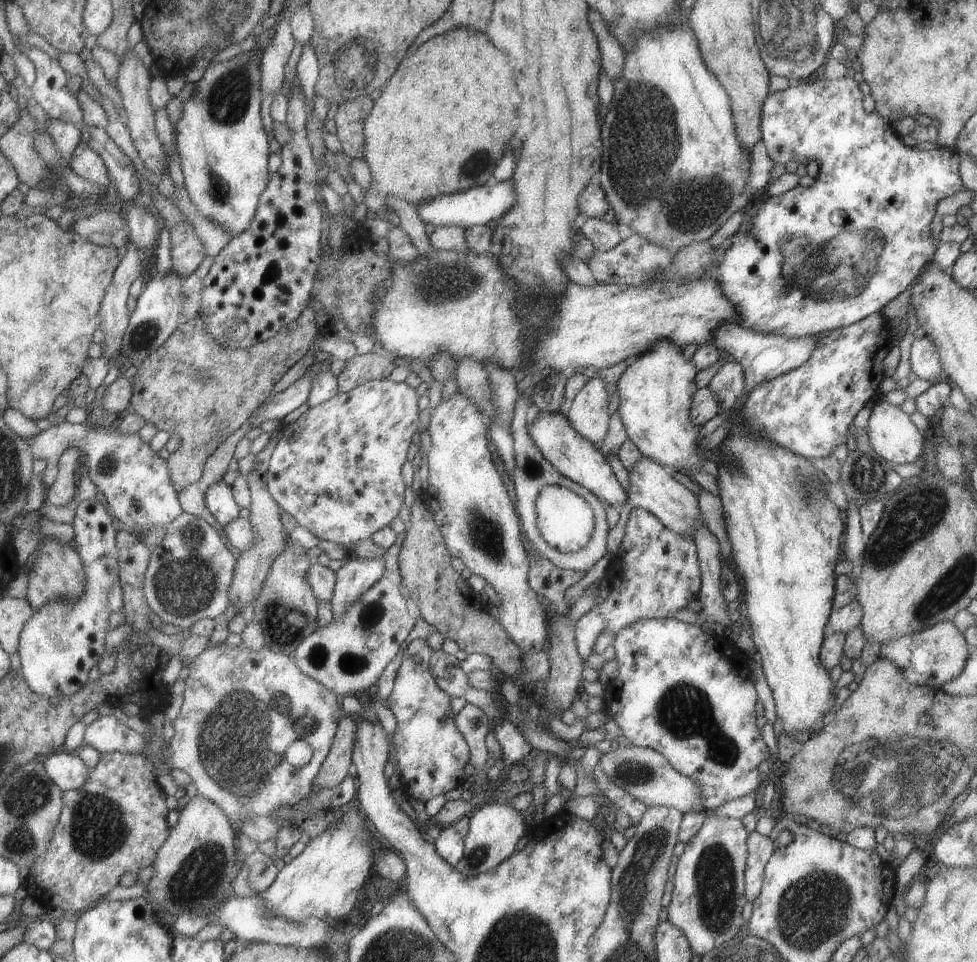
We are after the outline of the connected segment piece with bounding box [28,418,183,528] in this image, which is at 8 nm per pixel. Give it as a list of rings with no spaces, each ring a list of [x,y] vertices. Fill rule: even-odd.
[[[108,418],[103,424],[72,424],[63,421],[38,432],[28,440],[32,460],[44,458],[47,465],[41,480],[51,487],[56,477],[57,460],[64,450],[76,447],[85,459],[86,470],[97,490],[106,498],[106,508],[125,526],[150,527],[170,524],[183,513],[180,501],[168,472],[168,462],[161,452],[154,451],[137,433],[123,434],[117,420]]]

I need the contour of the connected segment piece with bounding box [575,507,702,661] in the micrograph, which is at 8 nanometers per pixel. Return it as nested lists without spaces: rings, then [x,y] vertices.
[[[634,507],[625,526],[625,536],[620,544],[619,551],[615,554],[614,566],[620,566],[620,574],[610,576],[610,594],[604,602],[596,602],[594,607],[575,622],[575,641],[580,658],[586,661],[594,652],[592,648],[600,632],[618,632],[628,624],[640,618],[661,619],[672,618],[678,610],[687,609],[692,600],[699,600],[702,572],[698,560],[697,546],[690,536],[680,536],[668,530],[657,516],[642,507]]]

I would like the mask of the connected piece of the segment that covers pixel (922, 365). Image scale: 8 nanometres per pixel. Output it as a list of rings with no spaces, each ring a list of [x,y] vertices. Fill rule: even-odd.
[[[925,334],[916,337],[912,343],[910,362],[911,374],[915,378],[919,377],[931,381],[934,376],[938,376],[942,372],[939,350]]]

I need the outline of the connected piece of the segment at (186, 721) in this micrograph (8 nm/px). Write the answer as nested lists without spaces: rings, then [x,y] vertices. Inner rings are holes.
[[[225,642],[210,645],[204,652],[201,652],[198,656],[193,657],[191,660],[186,661],[186,667],[184,672],[185,690],[183,705],[180,713],[173,723],[175,734],[168,743],[168,758],[170,758],[170,769],[184,770],[190,778],[194,786],[197,788],[197,792],[204,798],[211,800],[214,804],[220,806],[224,811],[224,814],[230,818],[231,822],[236,827],[240,822],[244,822],[246,818],[250,816],[272,816],[274,810],[282,808],[282,806],[292,806],[308,798],[312,792],[314,792],[314,780],[316,774],[320,772],[322,762],[324,758],[328,756],[328,752],[331,749],[333,738],[338,730],[339,720],[343,717],[344,712],[341,706],[340,697],[336,696],[333,692],[330,692],[326,686],[322,686],[320,682],[310,678],[307,674],[304,674],[300,670],[299,666],[296,666],[295,660],[289,655],[282,653],[272,652],[268,647],[261,648],[260,650],[248,650],[242,645],[231,648]],[[296,740],[304,740],[312,746],[314,755],[306,766],[302,768],[295,768],[286,761],[286,749]]]

